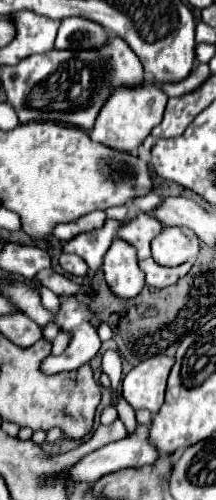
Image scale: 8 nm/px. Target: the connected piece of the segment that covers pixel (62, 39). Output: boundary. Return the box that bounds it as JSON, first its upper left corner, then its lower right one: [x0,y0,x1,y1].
[55,17,109,51]

